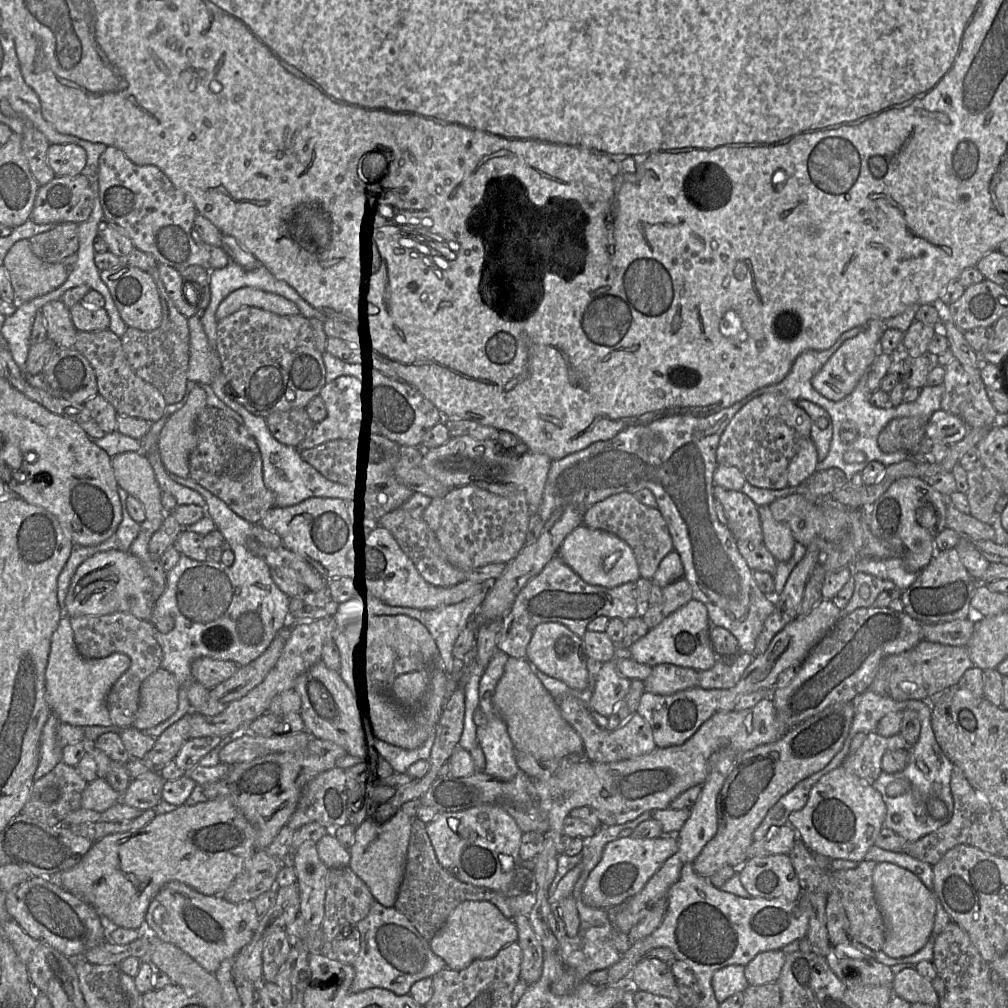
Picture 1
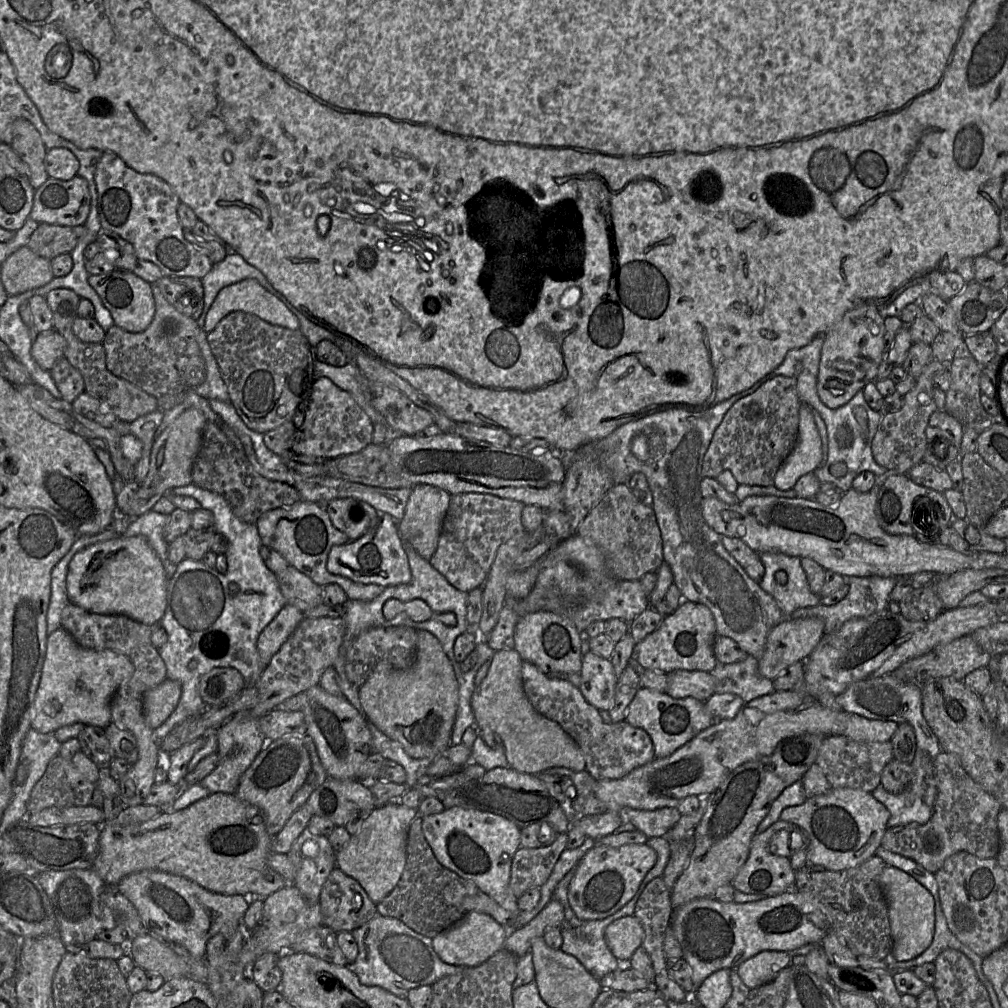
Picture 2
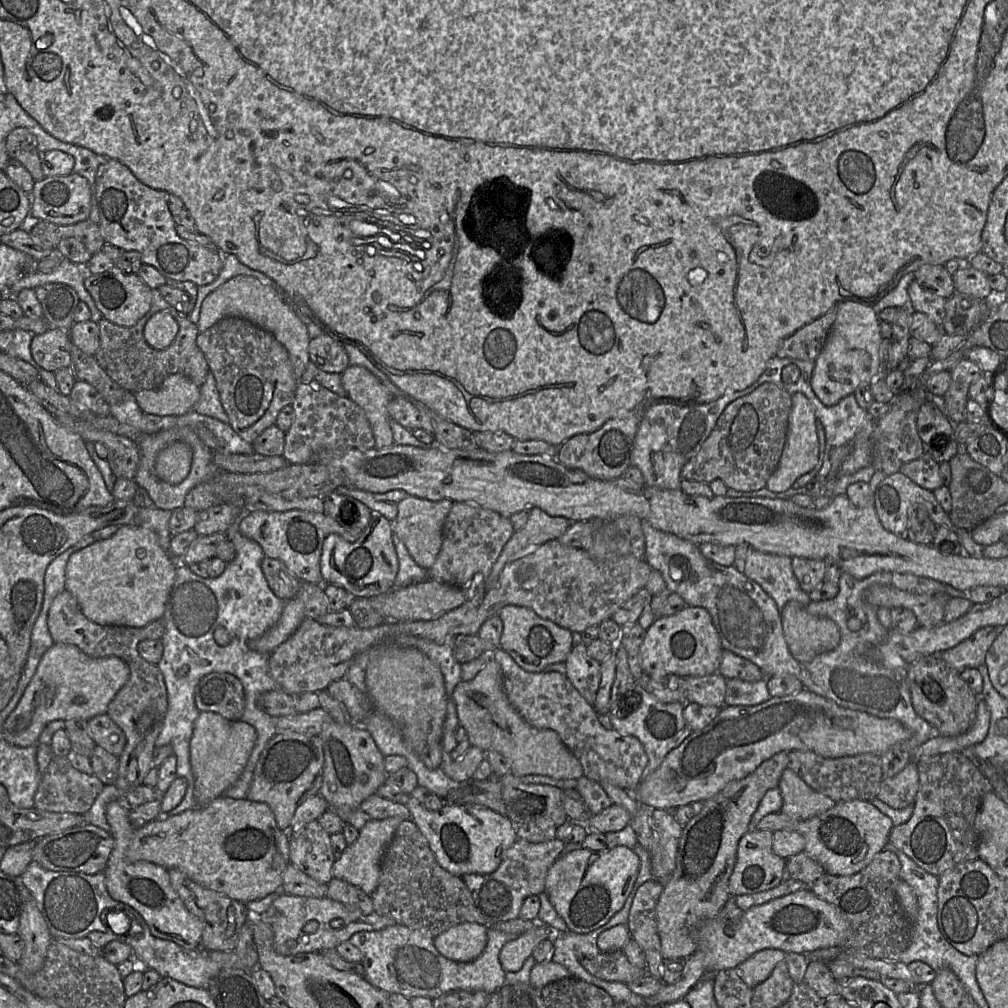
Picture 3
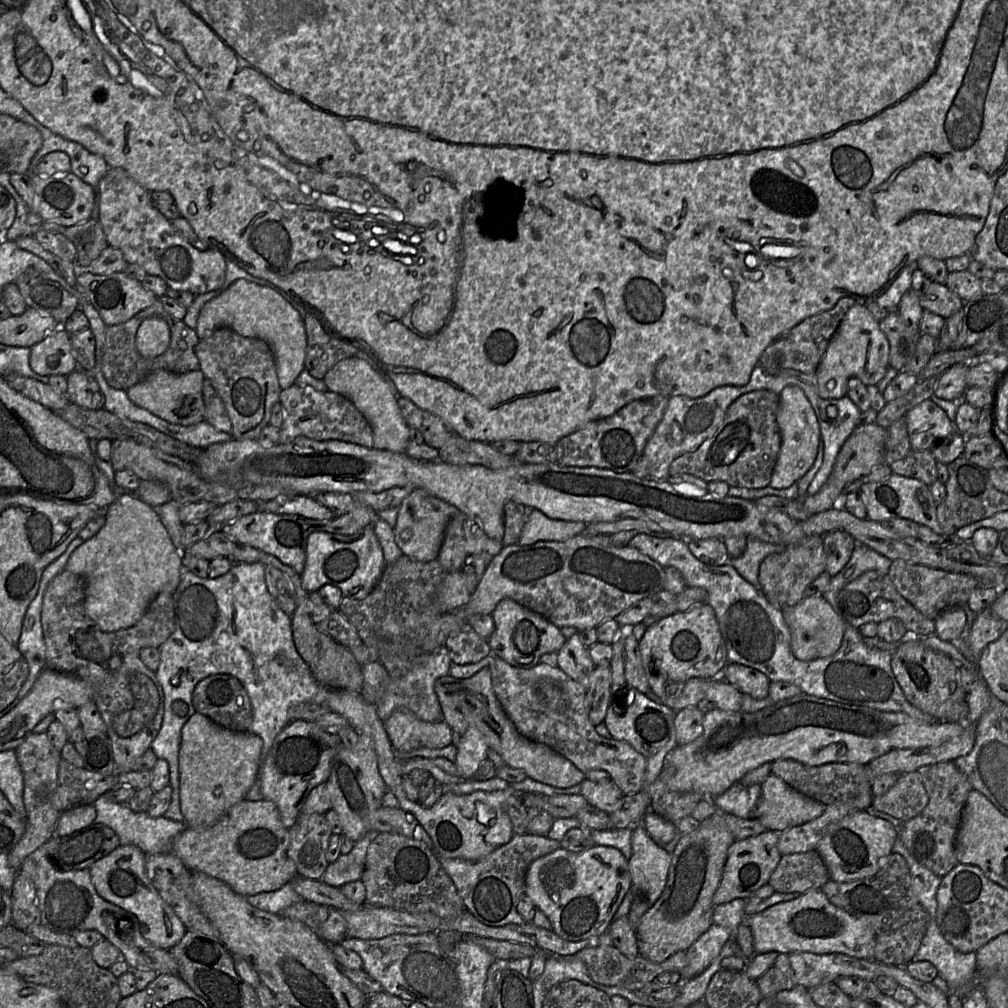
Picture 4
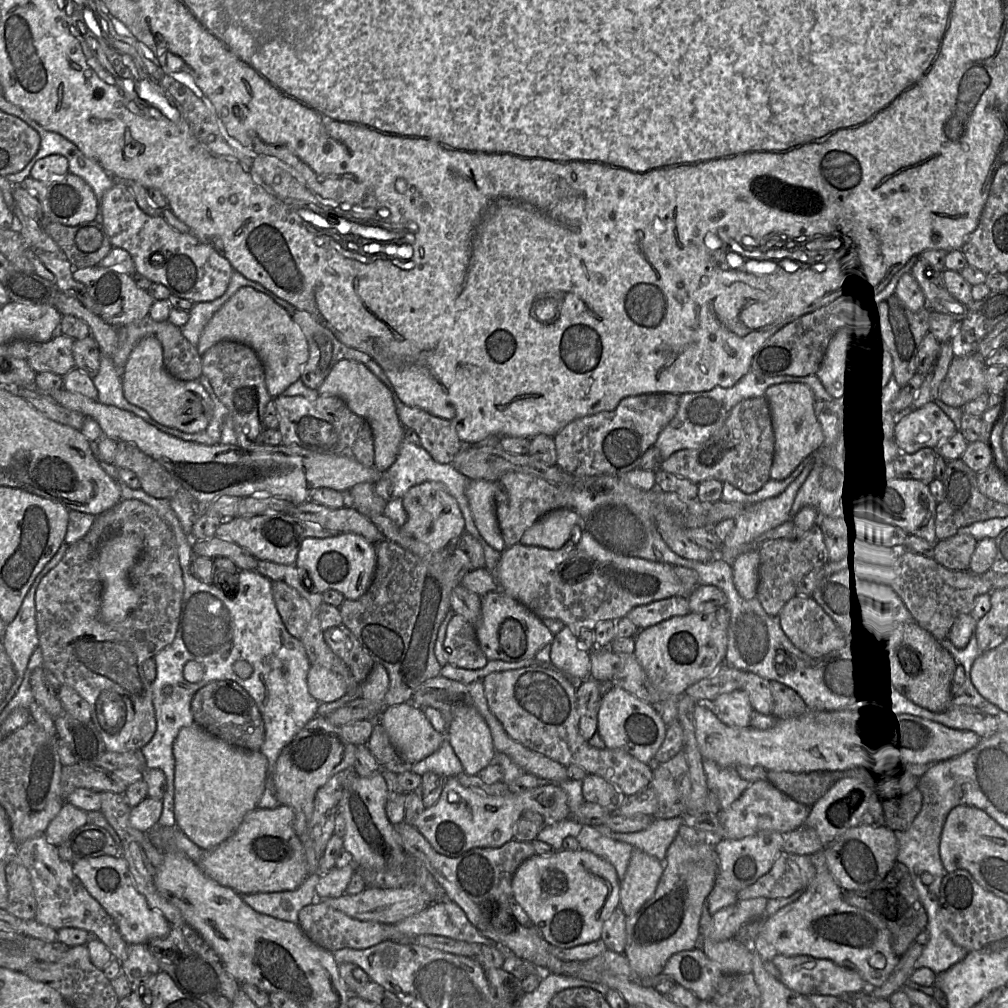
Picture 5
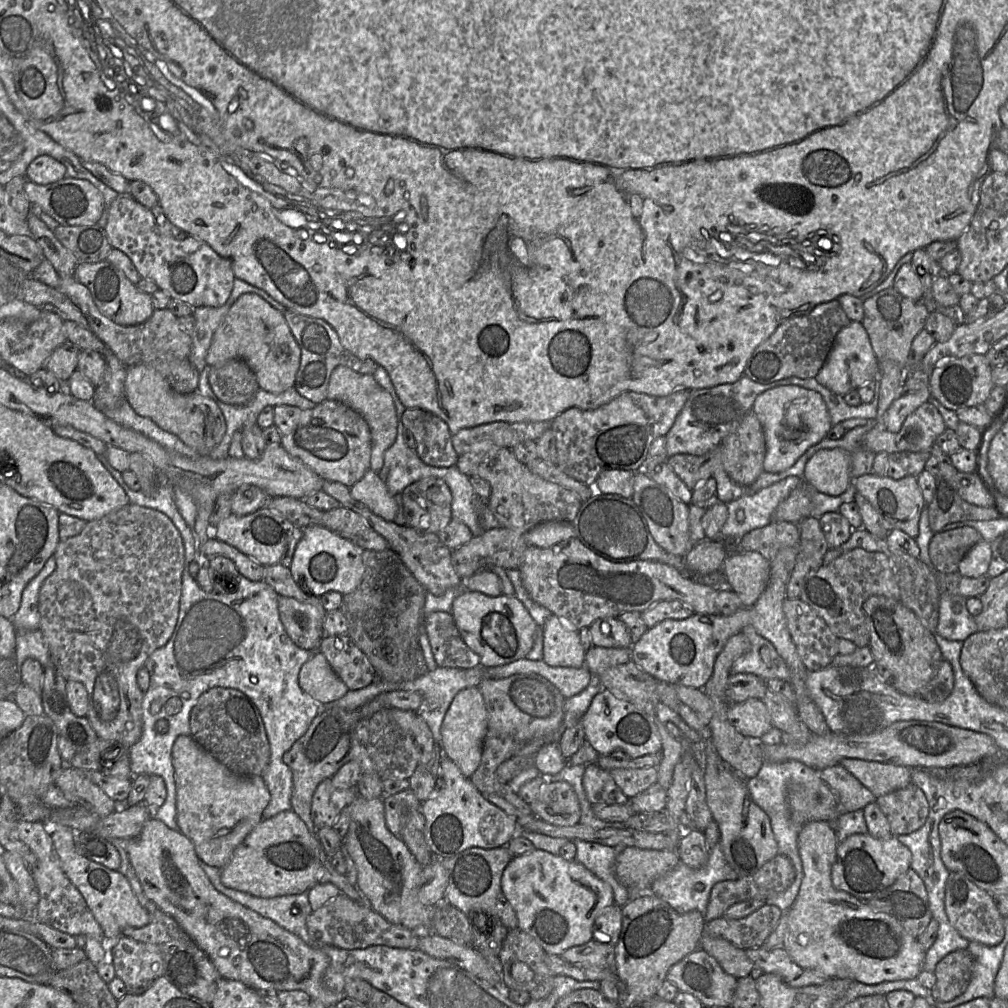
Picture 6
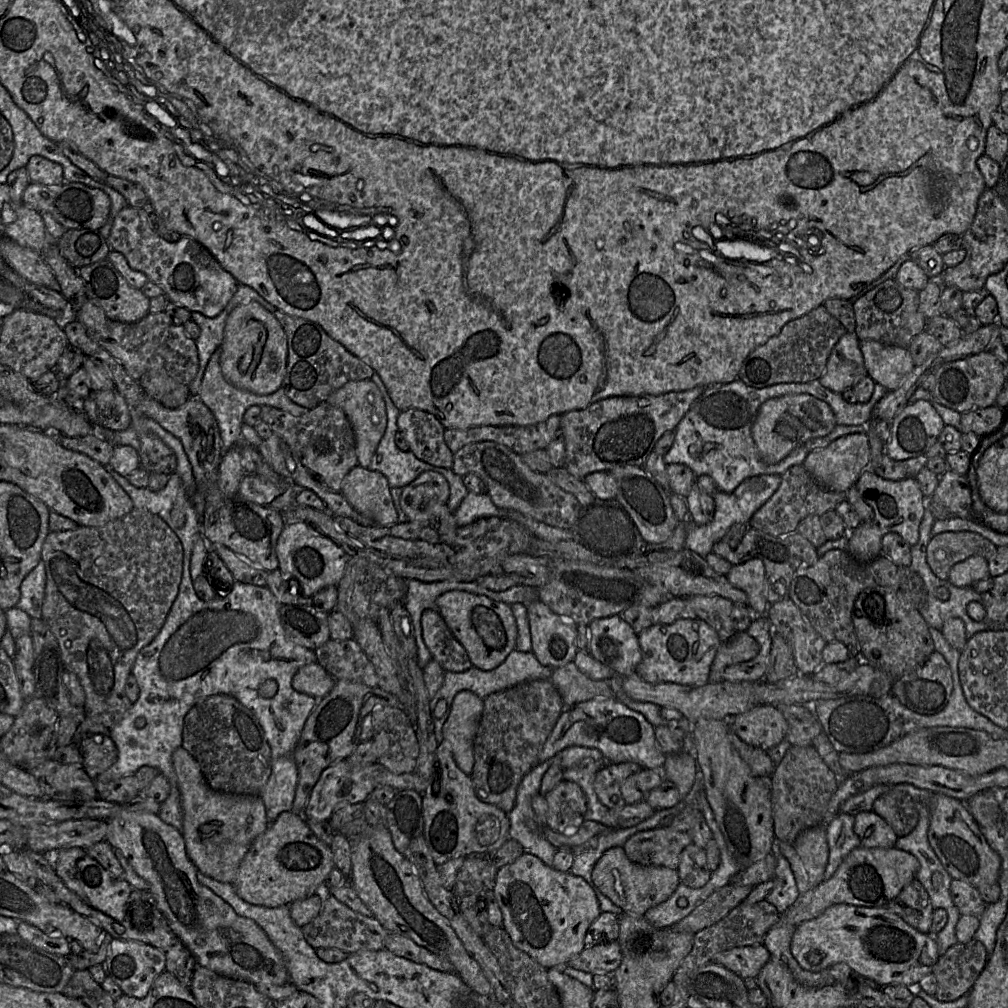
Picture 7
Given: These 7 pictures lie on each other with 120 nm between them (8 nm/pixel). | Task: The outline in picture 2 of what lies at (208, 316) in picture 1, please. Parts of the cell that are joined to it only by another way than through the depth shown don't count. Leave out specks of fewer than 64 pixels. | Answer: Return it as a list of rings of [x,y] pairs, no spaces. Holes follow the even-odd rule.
[[[229,252],[226,257],[213,265],[212,269],[201,279],[203,291],[206,291],[206,302],[198,318],[198,326],[203,328],[205,318],[219,291],[231,284],[245,279],[255,279],[268,292],[278,298],[286,306],[291,304],[280,292],[275,290],[266,277],[254,266],[235,252]]]

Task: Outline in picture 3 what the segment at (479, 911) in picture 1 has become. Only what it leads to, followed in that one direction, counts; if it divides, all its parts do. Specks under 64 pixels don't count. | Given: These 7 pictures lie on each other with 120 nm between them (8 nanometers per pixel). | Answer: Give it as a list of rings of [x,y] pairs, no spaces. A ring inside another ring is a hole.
[[[473,922],[455,925],[434,937],[434,946],[442,956],[452,961],[474,961],[486,947],[488,927]]]

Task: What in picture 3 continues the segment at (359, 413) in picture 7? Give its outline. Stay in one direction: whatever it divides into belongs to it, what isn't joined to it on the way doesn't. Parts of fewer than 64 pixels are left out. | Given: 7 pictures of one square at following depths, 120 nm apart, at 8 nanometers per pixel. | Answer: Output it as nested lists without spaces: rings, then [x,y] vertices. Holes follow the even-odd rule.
[[[349,365],[341,373],[341,384],[347,397],[363,409],[374,435],[374,448],[394,445],[387,409],[393,396],[387,387],[369,370],[357,365]]]

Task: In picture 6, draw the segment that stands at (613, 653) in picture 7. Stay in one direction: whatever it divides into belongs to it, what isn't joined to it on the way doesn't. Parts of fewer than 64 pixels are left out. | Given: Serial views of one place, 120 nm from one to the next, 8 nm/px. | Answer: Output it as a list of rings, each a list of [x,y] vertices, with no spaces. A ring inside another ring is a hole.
[[[605,617],[589,627],[592,645],[605,648],[631,648],[633,641],[626,625],[617,617]]]

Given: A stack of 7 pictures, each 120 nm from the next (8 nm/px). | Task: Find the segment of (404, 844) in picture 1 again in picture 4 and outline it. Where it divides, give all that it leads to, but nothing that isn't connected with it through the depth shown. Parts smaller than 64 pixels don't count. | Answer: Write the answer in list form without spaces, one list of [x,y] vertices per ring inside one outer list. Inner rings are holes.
[[[368,831],[361,839],[355,842],[352,850],[346,855],[340,855],[333,863],[329,864],[321,880],[333,887],[361,879],[367,850],[379,832]]]

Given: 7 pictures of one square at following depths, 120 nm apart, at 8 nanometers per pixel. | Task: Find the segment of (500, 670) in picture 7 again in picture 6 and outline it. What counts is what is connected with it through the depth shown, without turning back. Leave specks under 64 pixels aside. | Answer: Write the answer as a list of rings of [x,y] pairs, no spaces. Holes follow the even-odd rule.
[[[482,666],[470,669],[438,667],[411,683],[403,690],[412,690],[422,696],[422,704],[416,712],[428,724],[436,743],[441,743],[441,727],[457,694],[470,687],[478,687],[484,679]]]

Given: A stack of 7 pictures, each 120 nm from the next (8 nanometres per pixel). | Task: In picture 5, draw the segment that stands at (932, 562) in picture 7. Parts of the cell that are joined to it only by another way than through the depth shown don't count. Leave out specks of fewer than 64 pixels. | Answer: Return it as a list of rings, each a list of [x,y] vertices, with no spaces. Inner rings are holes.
[[[956,533],[934,542],[931,556],[946,568],[968,571],[976,544],[972,535]]]

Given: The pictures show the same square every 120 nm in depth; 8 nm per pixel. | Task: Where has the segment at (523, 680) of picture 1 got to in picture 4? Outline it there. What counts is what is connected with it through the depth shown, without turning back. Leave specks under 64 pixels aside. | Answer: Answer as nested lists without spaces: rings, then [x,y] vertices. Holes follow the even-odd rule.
[[[484,667],[465,679],[442,676],[435,681],[434,690],[444,721],[452,731],[462,735],[470,728],[478,729],[484,735],[489,748],[495,750],[510,767],[523,770],[529,778],[558,788],[569,788],[585,779],[585,774],[570,760],[549,746],[532,741],[518,732],[495,695],[489,667]]]

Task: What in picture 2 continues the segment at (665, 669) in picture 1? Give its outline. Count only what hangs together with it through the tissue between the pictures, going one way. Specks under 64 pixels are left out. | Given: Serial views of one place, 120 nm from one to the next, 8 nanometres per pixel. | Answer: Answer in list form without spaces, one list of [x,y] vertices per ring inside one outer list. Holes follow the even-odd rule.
[[[675,670],[667,674],[665,691],[673,698],[693,697],[706,702],[716,693],[715,678],[700,670]]]

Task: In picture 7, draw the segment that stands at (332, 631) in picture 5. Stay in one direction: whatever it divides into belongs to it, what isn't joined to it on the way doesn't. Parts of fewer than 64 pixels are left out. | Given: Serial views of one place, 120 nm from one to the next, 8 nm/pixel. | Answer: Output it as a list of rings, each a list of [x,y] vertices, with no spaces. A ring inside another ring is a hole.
[[[330,638],[315,650],[317,662],[336,680],[378,686],[378,677],[371,661],[354,638]]]

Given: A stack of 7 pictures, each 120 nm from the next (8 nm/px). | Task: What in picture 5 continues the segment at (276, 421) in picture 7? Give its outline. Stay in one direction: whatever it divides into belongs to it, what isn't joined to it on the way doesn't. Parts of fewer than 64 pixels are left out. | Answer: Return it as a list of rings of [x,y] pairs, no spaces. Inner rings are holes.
[[[319,395],[310,400],[303,396],[272,398],[278,412],[278,430],[281,444],[298,445],[320,453],[350,456],[366,467],[374,467],[373,434],[369,423],[353,413],[346,403],[337,396]]]

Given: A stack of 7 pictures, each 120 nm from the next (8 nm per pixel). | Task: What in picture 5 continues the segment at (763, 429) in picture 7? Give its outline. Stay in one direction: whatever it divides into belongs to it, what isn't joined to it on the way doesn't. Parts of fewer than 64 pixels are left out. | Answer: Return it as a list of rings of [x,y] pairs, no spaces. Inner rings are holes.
[[[781,383],[769,387],[764,397],[769,403],[775,437],[770,478],[772,480],[783,480],[801,462],[821,449],[824,444],[822,428],[814,410],[815,395],[806,385],[800,383]]]

